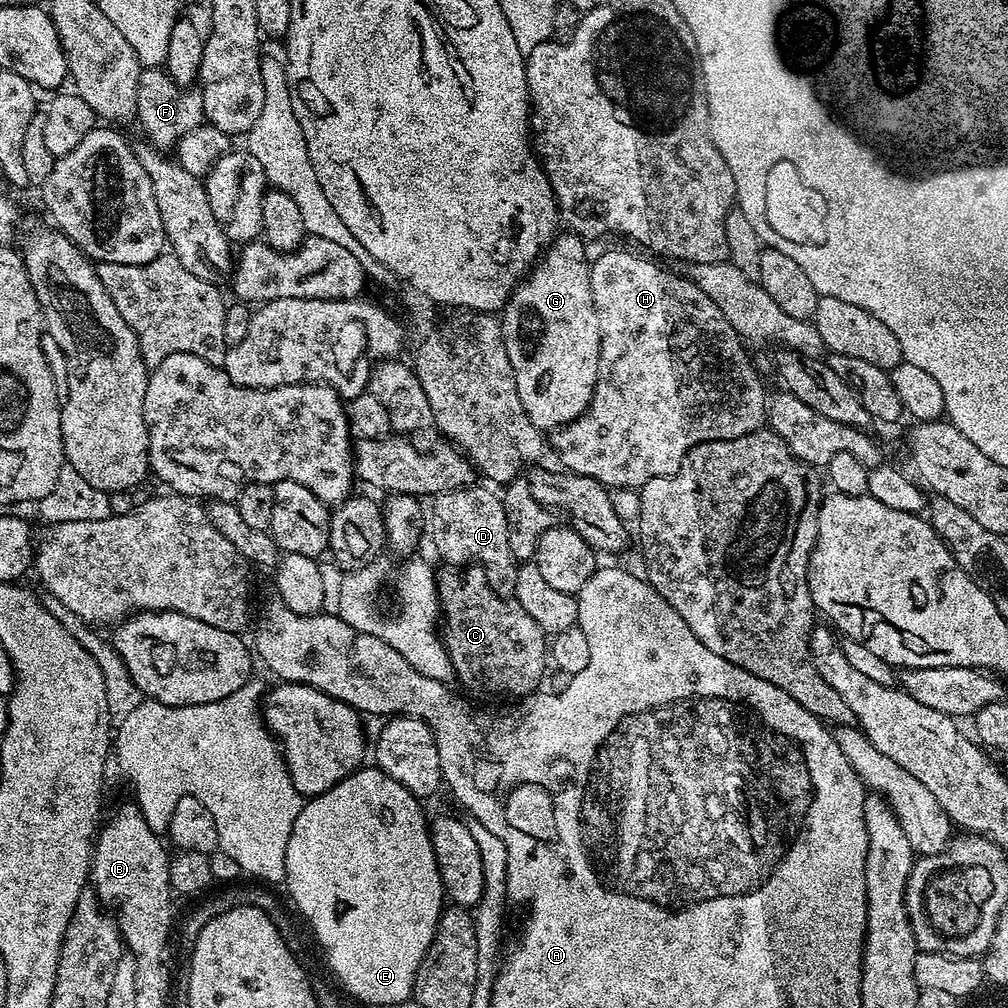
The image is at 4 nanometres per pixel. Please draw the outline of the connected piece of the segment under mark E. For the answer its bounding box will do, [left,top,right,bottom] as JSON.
[284,766,446,1004]

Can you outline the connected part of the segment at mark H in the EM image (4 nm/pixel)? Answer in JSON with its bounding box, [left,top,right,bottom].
[550,248,769,490]

